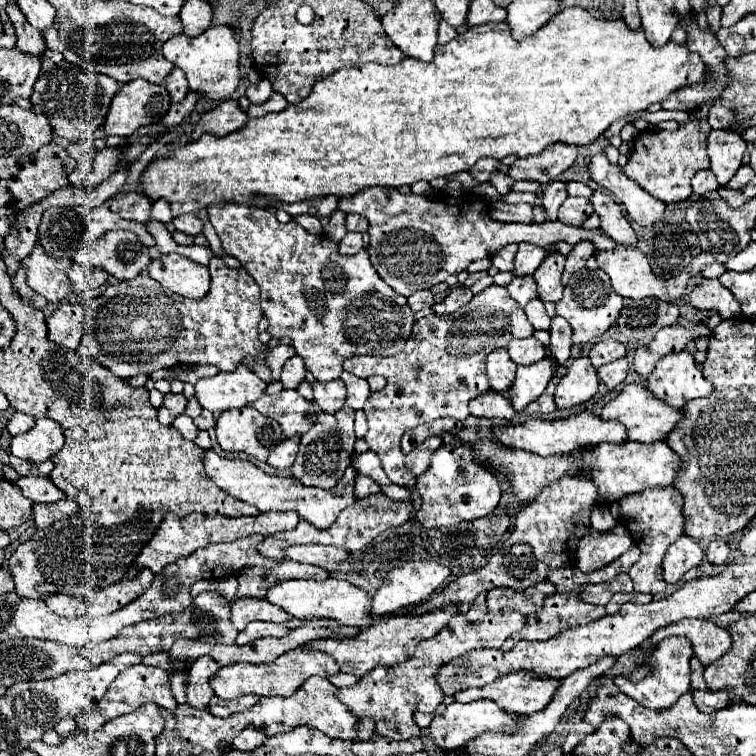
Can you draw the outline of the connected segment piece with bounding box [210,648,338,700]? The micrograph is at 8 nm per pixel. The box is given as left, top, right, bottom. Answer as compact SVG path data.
M294 648L270 664L230 664L230 666L224 666L210 680L210 686L212 686L214 694L224 698L224 700L238 698L242 694L292 696L308 676L314 676L314 674L316 676L330 676L336 672L338 672L338 666L336 666L332 656L316 654L316 652L304 652L302 648Z

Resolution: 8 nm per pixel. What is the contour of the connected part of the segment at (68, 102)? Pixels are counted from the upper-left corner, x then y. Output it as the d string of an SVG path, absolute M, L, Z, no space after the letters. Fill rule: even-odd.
M62 62L50 68L48 72L40 74L40 78L34 84L30 102L32 102L32 110L44 114L60 138L66 138L68 142L78 142L90 138L94 132L102 128L110 102L118 90L120 90L120 82L104 74L92 74L92 72L86 74L72 66L68 68L66 62Z

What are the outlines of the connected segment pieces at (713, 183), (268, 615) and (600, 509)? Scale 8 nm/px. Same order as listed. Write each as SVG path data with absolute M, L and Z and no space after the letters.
M710 168L698 170L698 172L694 174L694 178L692 178L692 190L694 190L694 196L696 196L696 198L698 198L698 196L704 196L704 194L708 194L710 190L716 190L716 188L720 188L720 184L718 184L718 180L716 180L716 176L712 174Z
M238 598L232 602L232 624L236 630L244 630L252 620L266 620L266 622L286 622L290 614L280 610L276 604L268 602L266 598Z
M596 506L596 508L592 510L590 522L592 522L594 530L600 530L600 532L604 532L604 530L610 530L610 528L616 524L616 520L610 516L610 510L608 510L608 506Z

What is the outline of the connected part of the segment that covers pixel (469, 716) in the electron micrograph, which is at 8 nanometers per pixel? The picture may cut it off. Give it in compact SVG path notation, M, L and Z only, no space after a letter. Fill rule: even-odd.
M476 700L476 702L468 702L468 704L460 704L456 702L446 706L446 712L444 714L438 714L434 716L430 728L428 728L428 734L430 738L434 740L434 744L442 750L456 750L460 748L468 738L474 738L476 734L482 734L484 730L506 730L506 732L512 732L512 726L516 722L518 714L508 714L504 710L500 710L496 706L496 702L492 700Z

